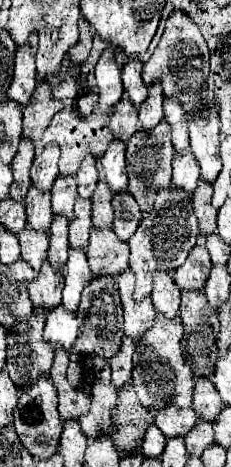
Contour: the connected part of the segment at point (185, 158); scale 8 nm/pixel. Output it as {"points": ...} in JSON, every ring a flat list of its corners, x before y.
{"points":[[190,149,186,153,176,153,174,155,174,173,172,173,172,183,186,193,194,193,196,181,200,177,198,161,194,161,194,155]]}

